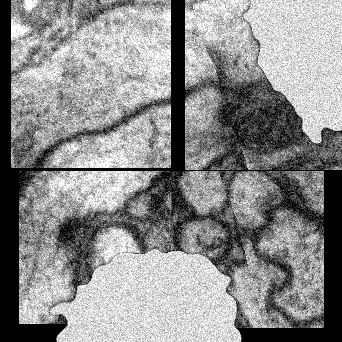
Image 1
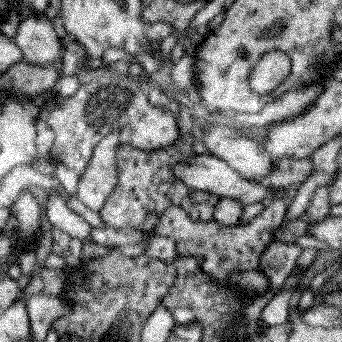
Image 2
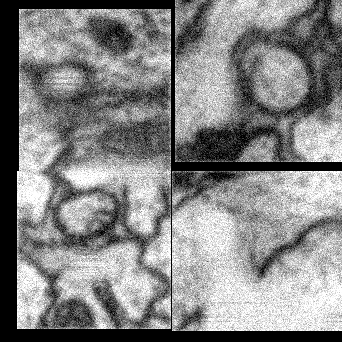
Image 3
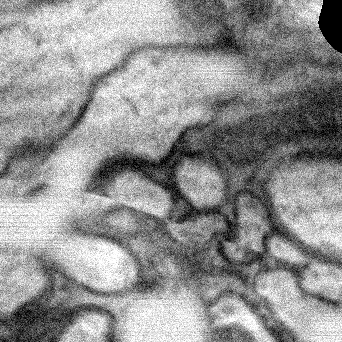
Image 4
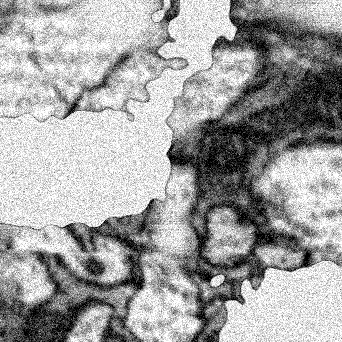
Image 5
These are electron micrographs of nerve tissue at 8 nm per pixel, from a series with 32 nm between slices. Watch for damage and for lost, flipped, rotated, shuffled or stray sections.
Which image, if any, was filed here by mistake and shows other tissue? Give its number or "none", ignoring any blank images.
2

